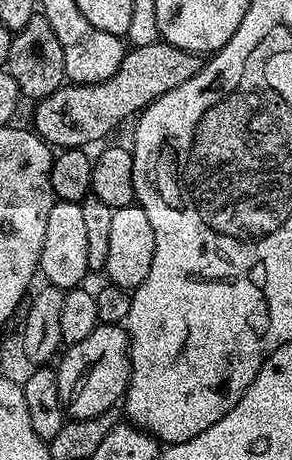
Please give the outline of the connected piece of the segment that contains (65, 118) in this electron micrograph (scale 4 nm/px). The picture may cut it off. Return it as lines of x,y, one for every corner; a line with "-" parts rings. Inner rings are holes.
158,40
151,44
132,47
126,51
123,63
116,69
115,75
108,77
107,80
100,81
99,84
87,85
68,83
53,92
51,96
40,99
34,105
36,108
33,112
32,127
52,147
74,149
88,146
87,144
111,133
113,128
129,116
131,118
139,114
159,96
165,95
172,88
177,88
180,84
191,80
191,77
201,70
202,65
203,60
200,55
191,53
187,49
177,48
170,42

